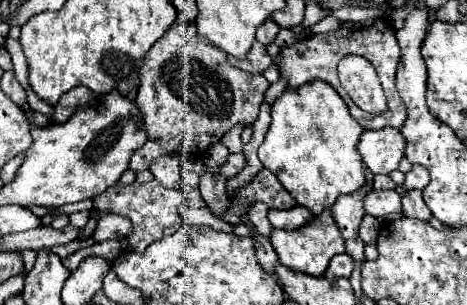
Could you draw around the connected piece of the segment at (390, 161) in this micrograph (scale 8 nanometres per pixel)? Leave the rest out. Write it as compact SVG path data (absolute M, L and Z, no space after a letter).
M396 128L364 130L358 142L358 152L372 174L390 174L398 168L404 156L404 136Z

